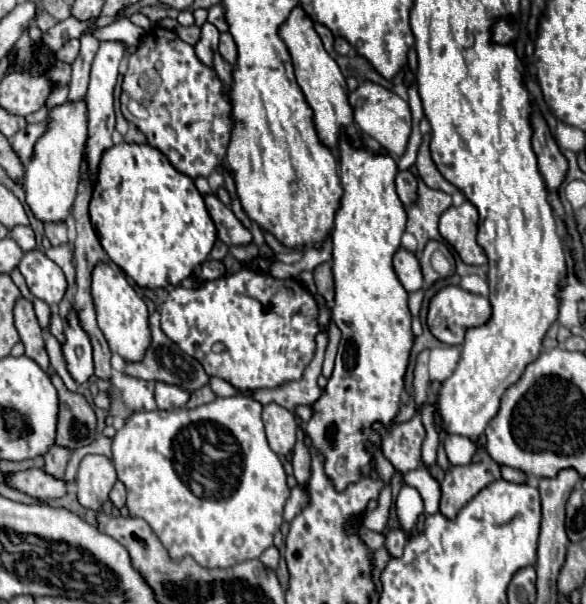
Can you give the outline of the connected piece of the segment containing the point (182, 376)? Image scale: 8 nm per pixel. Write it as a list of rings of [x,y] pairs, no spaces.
[[[153,325],[151,327],[151,335],[153,335],[153,341],[151,341],[151,347],[147,349],[145,353],[145,359],[139,361],[139,363],[127,363],[125,367],[125,373],[127,375],[133,375],[137,379],[143,379],[143,381],[161,381],[161,383],[169,383],[169,385],[177,385],[189,393],[205,387],[209,383],[209,375],[205,373],[203,365],[199,365],[199,361],[195,361],[193,357],[189,357],[187,353],[183,353],[165,333],[161,327]]]

